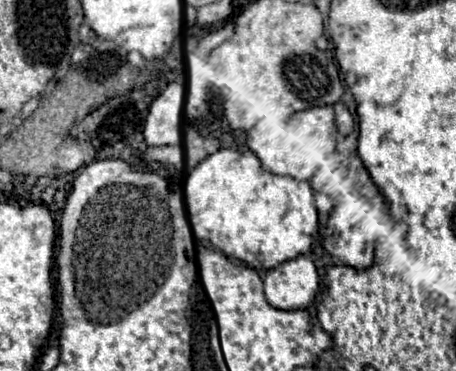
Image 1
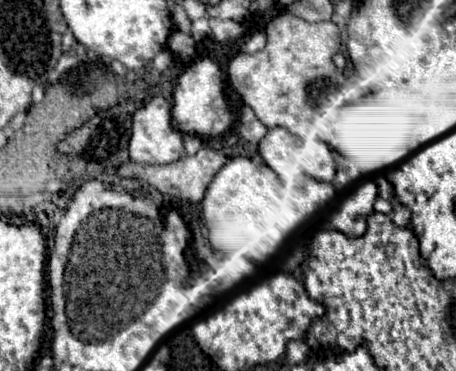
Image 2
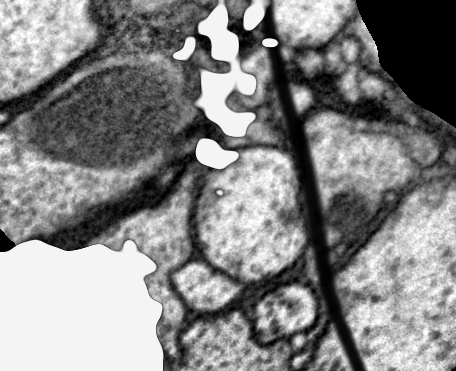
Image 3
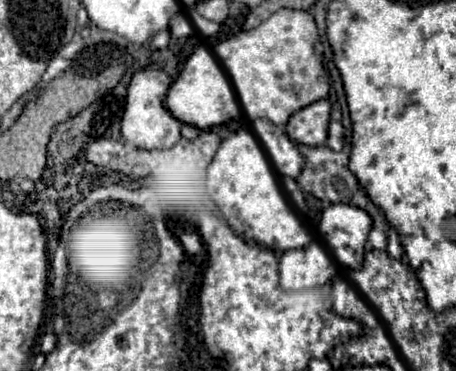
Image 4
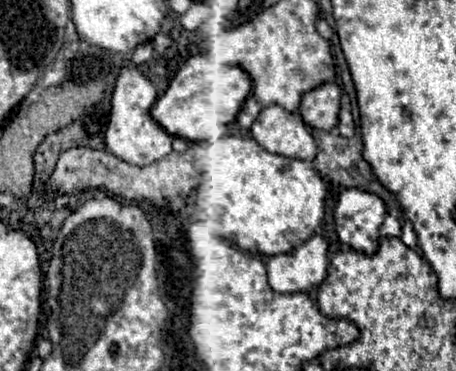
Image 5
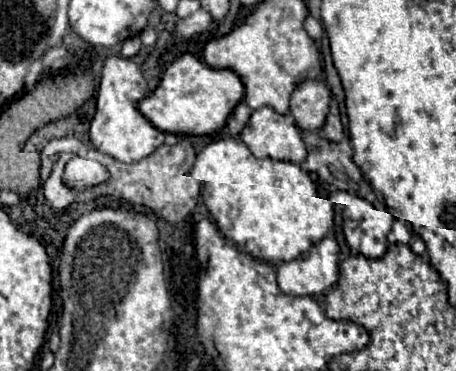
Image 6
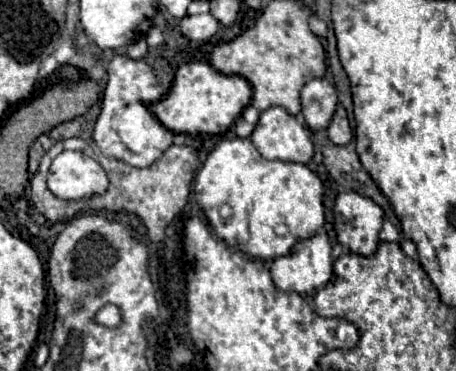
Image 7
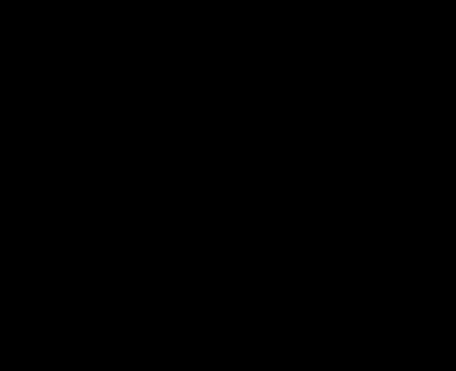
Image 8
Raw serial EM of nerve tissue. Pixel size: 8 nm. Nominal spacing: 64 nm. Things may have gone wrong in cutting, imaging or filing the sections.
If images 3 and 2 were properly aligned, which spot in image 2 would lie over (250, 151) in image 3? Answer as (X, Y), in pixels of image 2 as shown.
(214, 188)

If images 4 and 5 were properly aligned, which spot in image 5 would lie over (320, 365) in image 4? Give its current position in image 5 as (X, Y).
(311, 366)

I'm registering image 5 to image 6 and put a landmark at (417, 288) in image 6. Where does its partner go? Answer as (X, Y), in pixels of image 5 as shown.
(408, 282)

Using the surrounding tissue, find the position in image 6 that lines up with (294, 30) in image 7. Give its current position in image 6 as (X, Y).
(285, 29)

